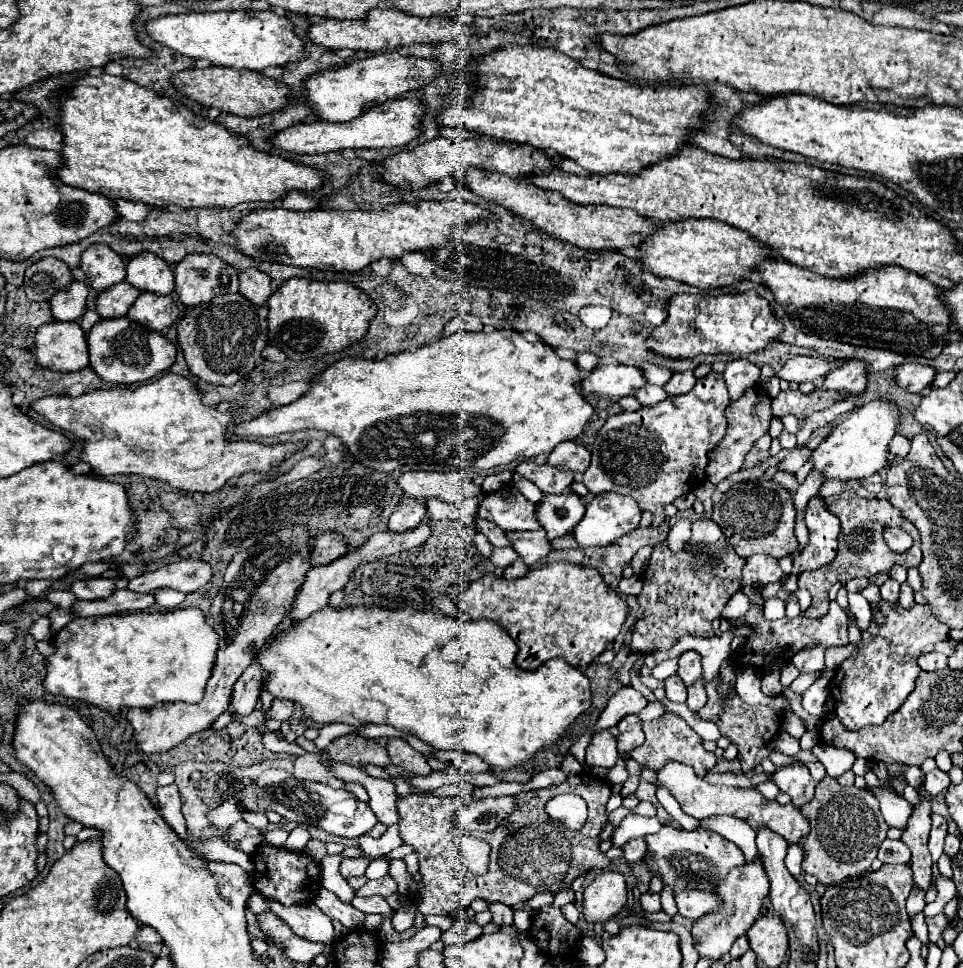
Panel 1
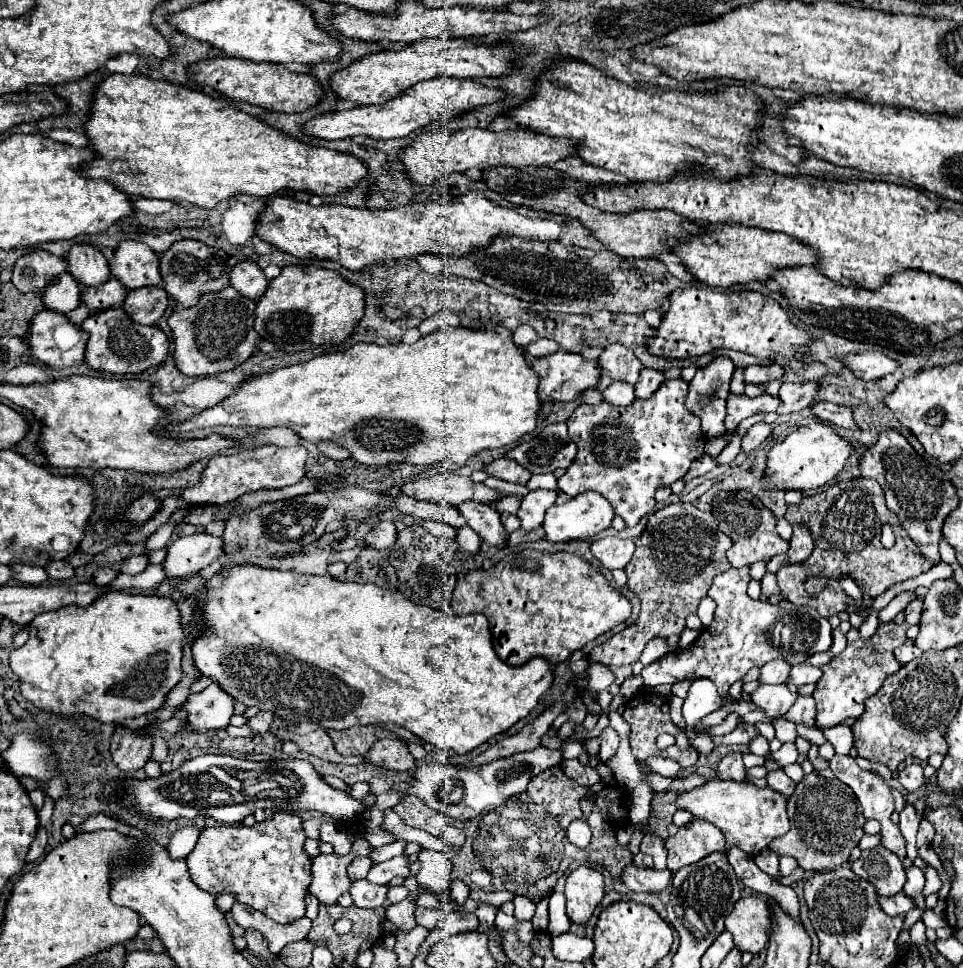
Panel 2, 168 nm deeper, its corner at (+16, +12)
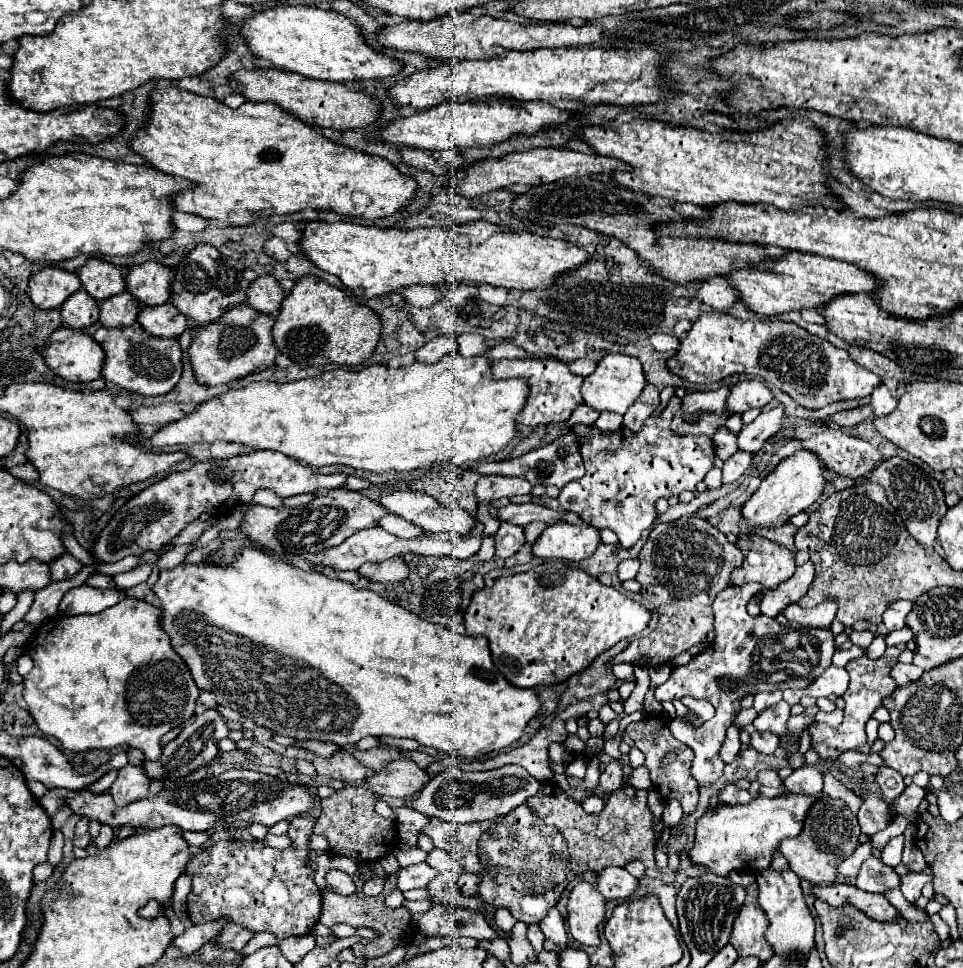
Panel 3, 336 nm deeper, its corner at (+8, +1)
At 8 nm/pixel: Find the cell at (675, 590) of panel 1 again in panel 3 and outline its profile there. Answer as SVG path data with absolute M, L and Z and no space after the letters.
M688 517L684 521L658 523L640 551L642 565L636 575L636 581L642 585L640 595L658 611L658 627L650 635L634 639L612 659L612 667L618 663L640 663L644 667L662 665L704 641L714 629L714 595L730 585L730 573L734 567L740 567L742 559L740 549L706 519Z

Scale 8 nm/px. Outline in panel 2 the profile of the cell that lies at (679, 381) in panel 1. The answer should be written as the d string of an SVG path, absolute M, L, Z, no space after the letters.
M642 370L638 382L634 384L634 396L636 398L650 398L652 392L664 382L664 374L656 370Z

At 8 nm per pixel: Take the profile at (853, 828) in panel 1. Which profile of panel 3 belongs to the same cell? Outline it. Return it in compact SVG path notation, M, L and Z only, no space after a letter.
M824 795L810 807L804 819L802 833L780 843L780 853L788 859L790 869L800 879L808 879L814 885L832 885L838 877L838 865L858 849L860 833L862 831L858 825L858 817L848 809L848 805L842 799Z

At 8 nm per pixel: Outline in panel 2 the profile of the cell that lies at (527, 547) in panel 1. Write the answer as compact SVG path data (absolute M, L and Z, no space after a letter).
M462 502L456 506L462 516L466 518L468 526L490 546L504 546L508 534L504 532L500 524L498 512L488 504L476 504L476 502Z

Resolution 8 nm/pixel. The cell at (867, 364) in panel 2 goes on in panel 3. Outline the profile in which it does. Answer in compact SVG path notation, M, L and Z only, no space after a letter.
M702 311L700 317L692 323L692 329L680 341L676 355L670 357L666 363L672 373L676 373L678 377L692 381L692 383L714 383L732 373L756 375L756 377L766 379L770 385L782 389L794 401L798 401L800 405L804 405L808 409L820 409L828 403L842 401L842 399L868 397L880 385L880 375L872 375L872 371L854 363L846 349L838 349L838 347L830 345L826 339L810 335L806 329L802 329L796 323L770 321L770 319L742 321L742 319L732 317L730 313L720 313L720 311Z

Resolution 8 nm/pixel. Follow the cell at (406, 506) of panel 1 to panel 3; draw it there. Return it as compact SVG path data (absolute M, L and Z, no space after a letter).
M386 559L384 563L364 563L364 567L360 567L358 571L360 575L382 583L394 583L408 577L408 567L404 559Z

